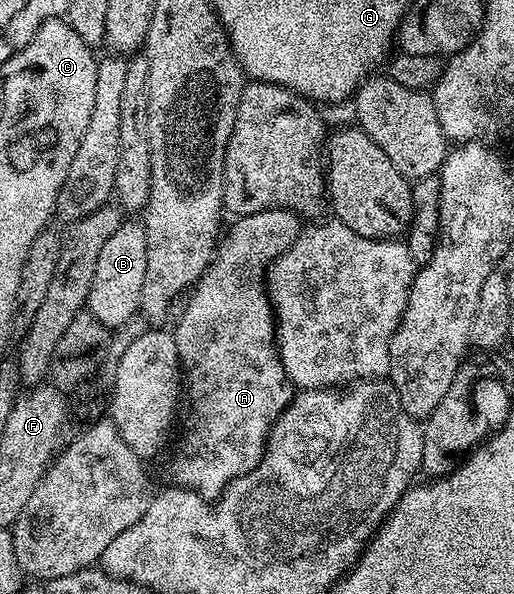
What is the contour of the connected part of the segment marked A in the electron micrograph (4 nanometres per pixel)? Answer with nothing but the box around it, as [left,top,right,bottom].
[168,210,302,500]

